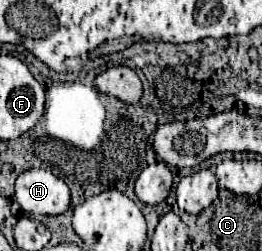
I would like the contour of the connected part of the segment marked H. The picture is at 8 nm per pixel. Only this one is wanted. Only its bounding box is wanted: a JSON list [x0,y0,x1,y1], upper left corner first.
[16,169,70,215]

